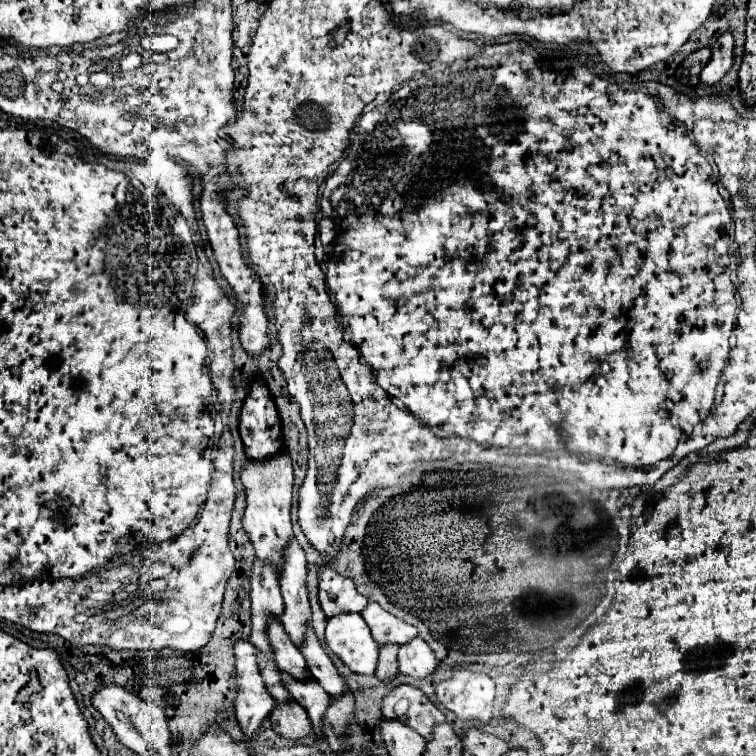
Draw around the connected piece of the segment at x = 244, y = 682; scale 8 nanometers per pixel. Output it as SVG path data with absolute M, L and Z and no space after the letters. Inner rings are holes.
M236 641L234 651L236 651L236 681L240 687L236 697L236 717L244 735L256 737L262 721L272 713L276 703L268 693L256 665L258 649L250 641Z

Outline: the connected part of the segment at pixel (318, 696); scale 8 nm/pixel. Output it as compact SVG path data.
M284 673L284 683L286 683L286 689L290 691L292 699L298 705L302 705L306 709L306 713L310 715L312 729L314 729L316 737L326 739L326 735L322 731L322 717L324 717L324 709L328 709L330 695L324 693L324 689L320 689L318 681L314 681L314 679L296 681L296 679L288 677L288 673Z

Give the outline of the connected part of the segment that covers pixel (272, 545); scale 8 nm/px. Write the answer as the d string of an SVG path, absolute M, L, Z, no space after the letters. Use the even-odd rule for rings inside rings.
M280 451L276 457L270 457L266 461L246 461L246 469L242 473L248 501L242 523L252 539L256 557L260 557L260 561L268 561L268 565L276 569L276 575L280 575L280 561L284 561L284 557L280 557L280 549L284 549L284 545L288 545L288 541L292 539L292 481L292 461L286 451Z

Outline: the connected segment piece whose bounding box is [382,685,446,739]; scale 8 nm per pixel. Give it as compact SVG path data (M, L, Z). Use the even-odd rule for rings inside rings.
M398 685L384 699L384 717L404 721L404 725L416 729L426 739L432 737L432 729L446 721L446 715L412 685Z

